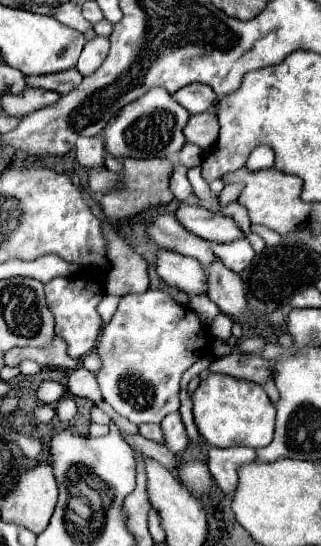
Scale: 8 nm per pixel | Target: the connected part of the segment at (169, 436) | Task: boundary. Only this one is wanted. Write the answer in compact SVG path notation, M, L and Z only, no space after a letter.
M174 412L174 414L168 414L164 420L162 420L162 434L164 434L164 446L172 452L172 454L178 454L186 448L188 444L188 436L186 436L186 430L184 430L184 424L180 420L180 414Z

